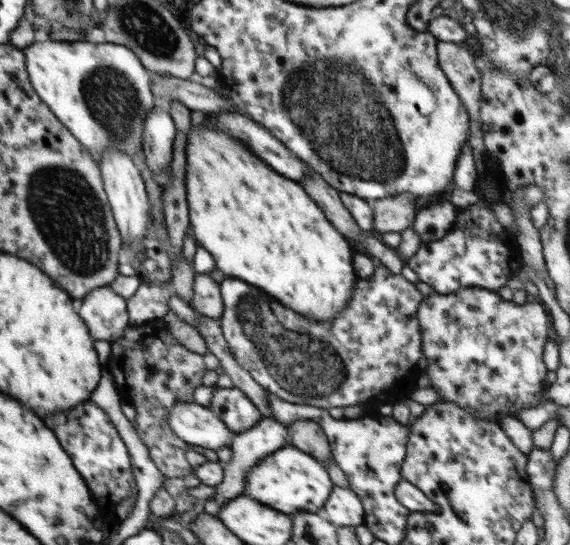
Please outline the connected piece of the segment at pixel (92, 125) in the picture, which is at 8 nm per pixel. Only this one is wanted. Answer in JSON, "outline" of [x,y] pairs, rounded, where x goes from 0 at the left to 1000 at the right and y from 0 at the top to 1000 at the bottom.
{"outline":[[[91,72],[58,75],[42,90],[46,130],[53,152],[68,180],[89,206],[123,239],[132,253],[161,283],[174,299],[177,281],[195,268],[219,277],[230,290],[247,277],[251,229],[258,209],[268,206],[270,172],[263,163],[261,130],[247,117],[242,103],[221,84],[140,75],[96,75]]]}

